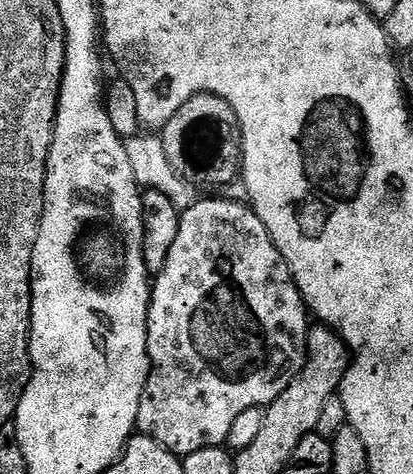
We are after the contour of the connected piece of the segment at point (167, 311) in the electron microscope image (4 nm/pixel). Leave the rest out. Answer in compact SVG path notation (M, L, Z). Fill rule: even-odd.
M198 199L190 208L182 211L179 235L175 237L175 243L171 246L171 254L167 254L167 266L163 266L163 270L156 273L151 284L147 322L149 381L139 406L136 431L140 435L150 436L169 452L174 452L176 456L182 458L195 454L195 450L224 445L227 434L231 434L231 425L235 423L235 418L239 418L239 414L243 414L243 410L268 408L301 373L301 368L305 364L305 347L309 341L310 327L311 316L306 309L305 300L301 297L301 291L293 281L291 270L283 254L279 254L267 226L263 226L263 222L254 214L252 207L245 202L240 204L237 200Z

